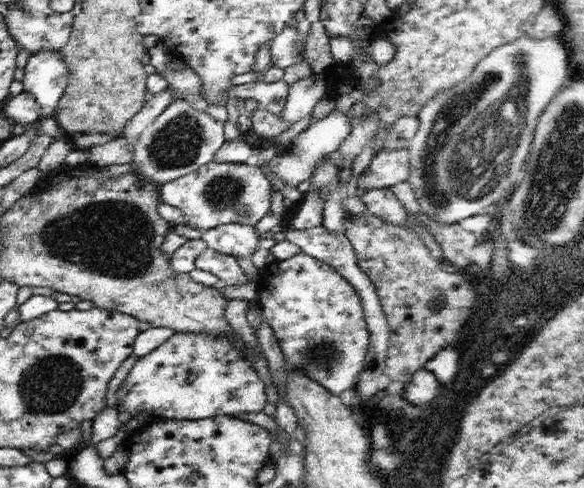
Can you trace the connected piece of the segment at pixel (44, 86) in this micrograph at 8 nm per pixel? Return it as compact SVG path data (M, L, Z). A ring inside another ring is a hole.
M40 52L25 65L24 92L34 96L41 118L54 116L69 84L69 73L59 53Z

